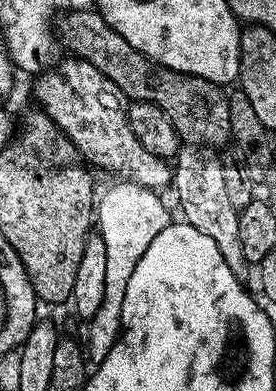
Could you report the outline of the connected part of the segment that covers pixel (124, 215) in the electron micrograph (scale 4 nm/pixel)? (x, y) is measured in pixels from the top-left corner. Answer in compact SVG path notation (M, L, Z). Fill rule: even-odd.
M124 188L128 190L108 190L104 195L99 195L98 205L94 210L94 218L98 223L98 233L106 244L106 292L102 295L102 305L94 316L87 319L88 326L88 346L86 342L86 358L89 363L98 364L110 356L110 348L114 348L116 337L120 334L120 321L122 320L122 300L126 296L126 284L130 284L130 276L134 273L134 268L138 260L142 260L142 252L150 248L150 240L162 232L170 221L168 210L164 207L163 197L160 196L142 196L141 191L136 188Z

